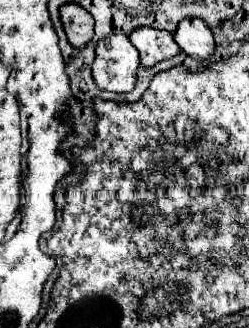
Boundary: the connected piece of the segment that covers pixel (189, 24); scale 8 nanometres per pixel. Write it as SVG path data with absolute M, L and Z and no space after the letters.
M195 17L183 19L177 25L175 41L183 53L187 53L191 57L199 57L199 59L207 59L215 49L211 29L207 27L207 23L203 19L195 19Z

